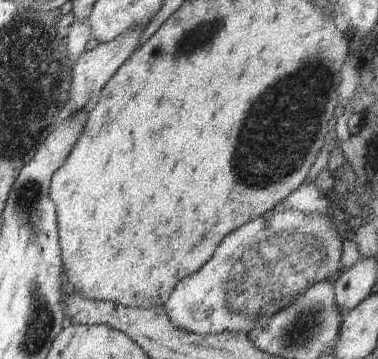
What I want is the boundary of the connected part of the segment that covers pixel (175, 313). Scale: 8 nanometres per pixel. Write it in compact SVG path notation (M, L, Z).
M283 211L270 217L260 216L229 233L216 248L210 261L196 273L178 281L163 305L178 329L198 335L244 331L266 326L274 313L284 309L302 290L318 281L333 279L342 265L343 239L333 226L331 212L327 215L302 215L300 211Z

